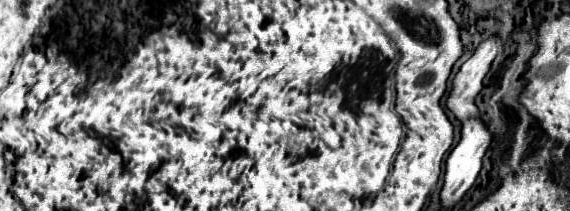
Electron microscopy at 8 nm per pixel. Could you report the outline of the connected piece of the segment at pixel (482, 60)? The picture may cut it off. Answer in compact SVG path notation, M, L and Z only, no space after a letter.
M488 38L484 40L472 58L468 58L458 74L452 80L452 86L446 94L446 108L456 116L456 120L464 122L468 118L478 116L478 108L474 104L478 92L482 90L482 80L486 72L490 70L490 64L494 58L502 52L502 40L500 38Z

